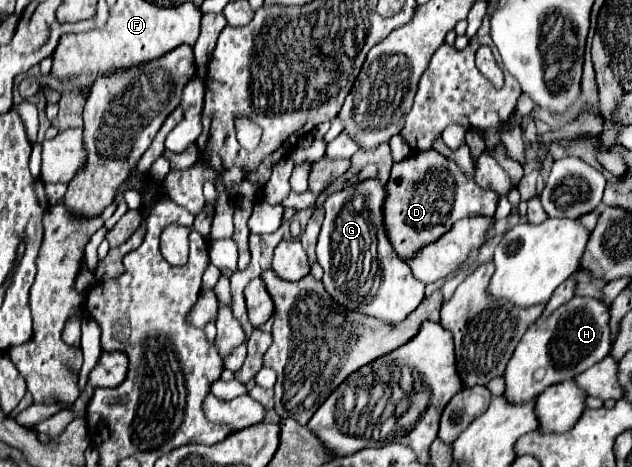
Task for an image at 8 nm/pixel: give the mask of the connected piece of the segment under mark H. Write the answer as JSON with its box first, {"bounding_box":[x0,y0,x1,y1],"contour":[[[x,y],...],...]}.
{"bounding_box":[505,297,609,403],"contour":[[[573,297],[569,303],[561,305],[553,315],[539,317],[529,325],[527,333],[521,337],[507,369],[505,369],[505,393],[509,403],[529,403],[541,395],[549,385],[569,381],[583,373],[597,361],[601,361],[609,349],[609,309],[595,297]]]}

